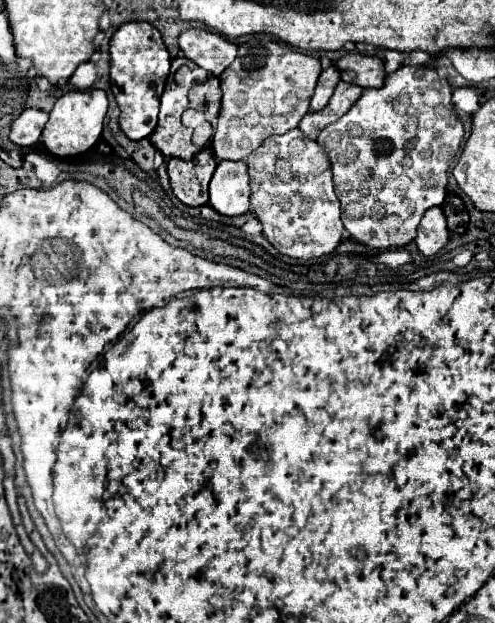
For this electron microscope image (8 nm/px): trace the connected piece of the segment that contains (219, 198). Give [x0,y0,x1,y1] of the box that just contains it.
[210,161,250,217]

